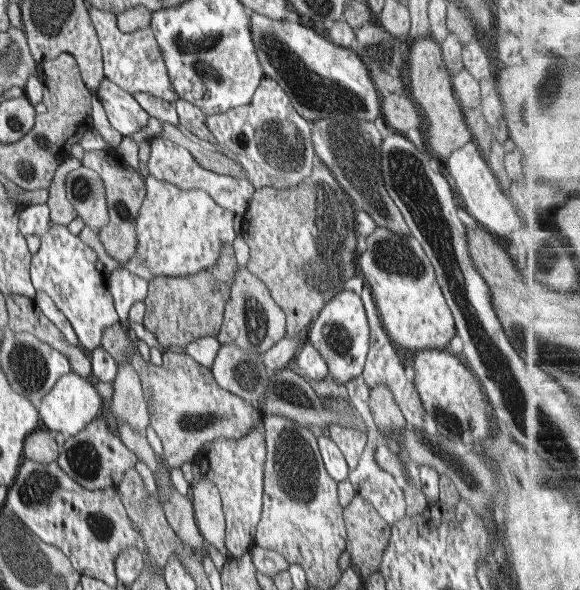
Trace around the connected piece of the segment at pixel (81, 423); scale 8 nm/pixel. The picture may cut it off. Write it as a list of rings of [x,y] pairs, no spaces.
[[[75,372],[64,375],[52,386],[38,405],[40,419],[50,433],[61,433],[66,438],[86,429],[94,418],[102,414],[105,399],[97,392],[95,385]]]

